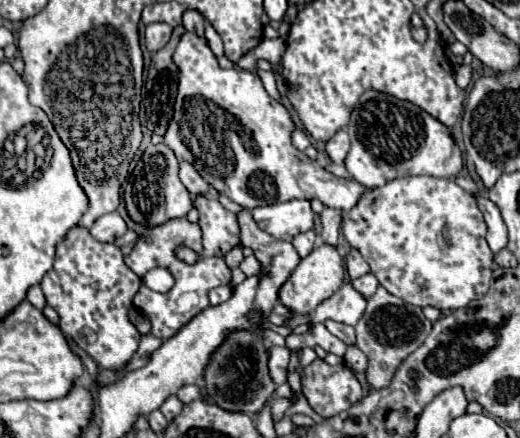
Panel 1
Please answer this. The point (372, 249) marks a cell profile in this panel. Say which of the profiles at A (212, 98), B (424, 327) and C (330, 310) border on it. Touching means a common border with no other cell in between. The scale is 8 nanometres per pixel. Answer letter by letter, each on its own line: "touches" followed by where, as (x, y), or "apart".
A: touches (356, 202)
B: touches (399, 297)
C: apart

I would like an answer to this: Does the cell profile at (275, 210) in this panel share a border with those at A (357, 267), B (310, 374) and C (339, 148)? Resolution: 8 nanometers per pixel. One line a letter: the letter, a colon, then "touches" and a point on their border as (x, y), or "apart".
A: apart
B: apart
C: apart

